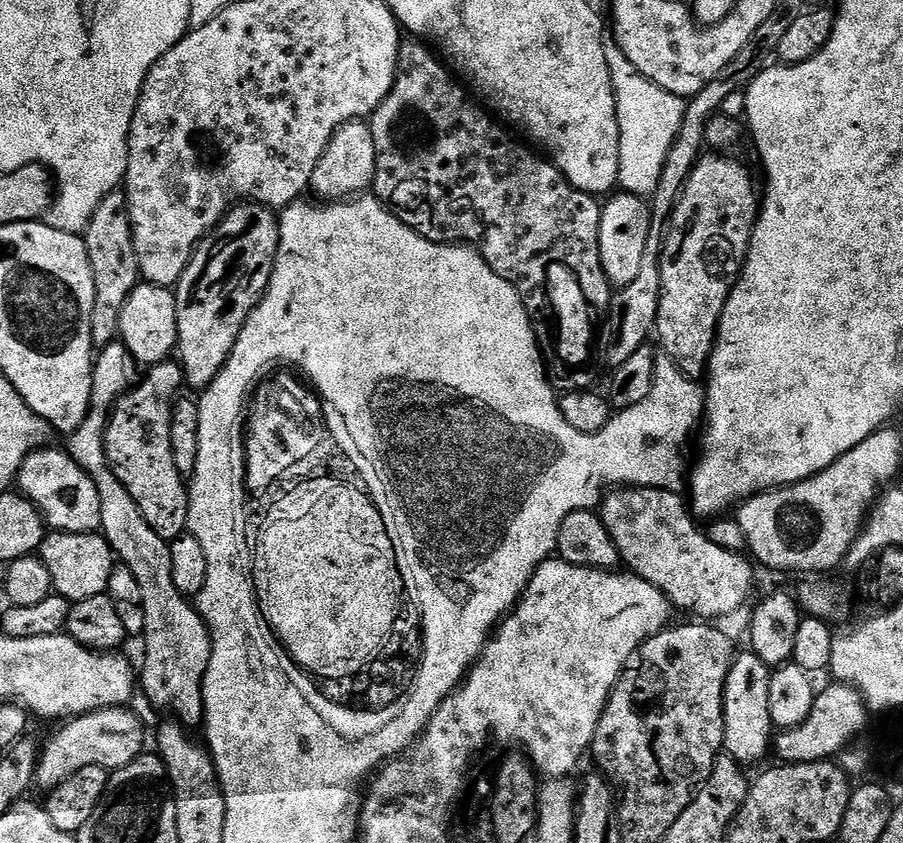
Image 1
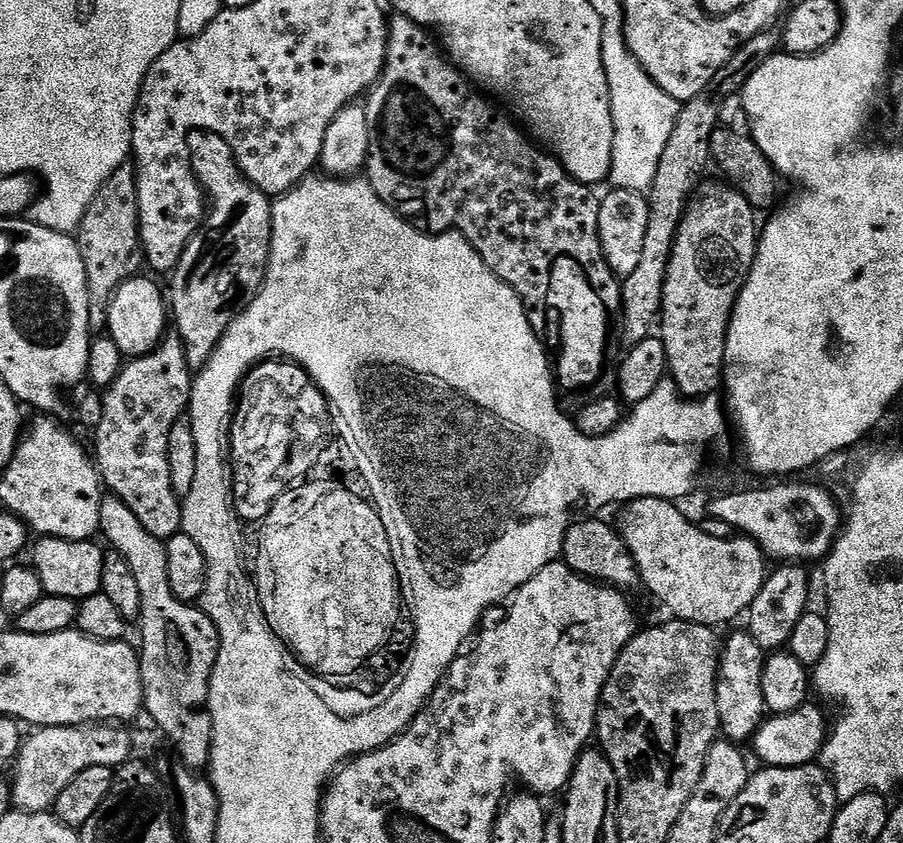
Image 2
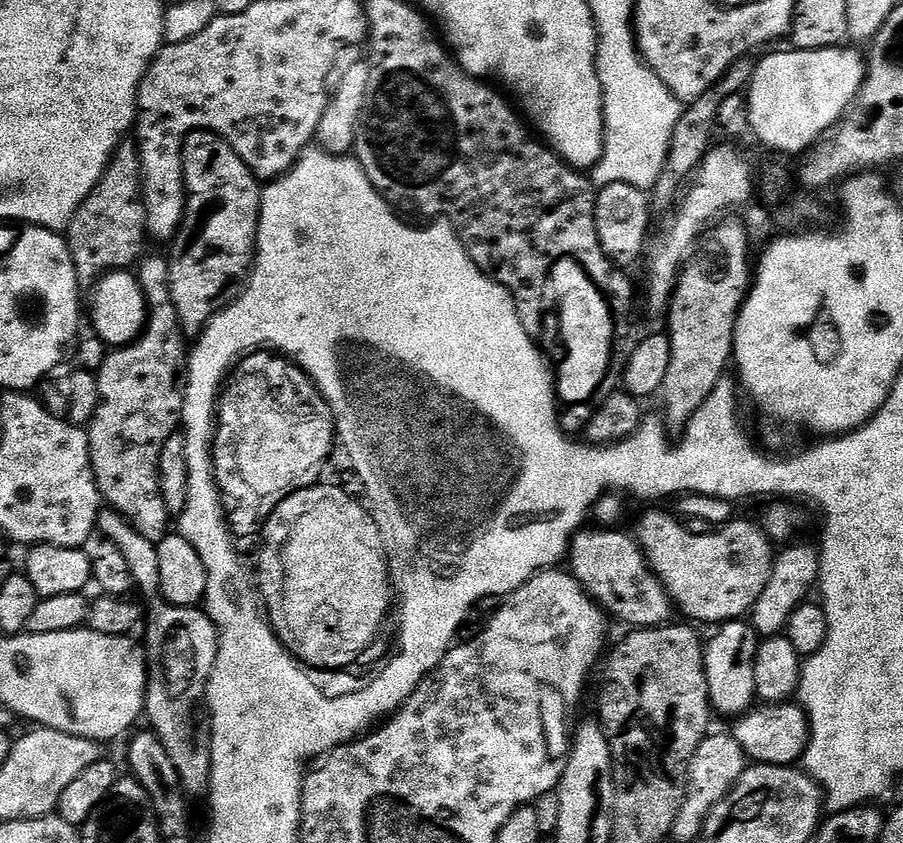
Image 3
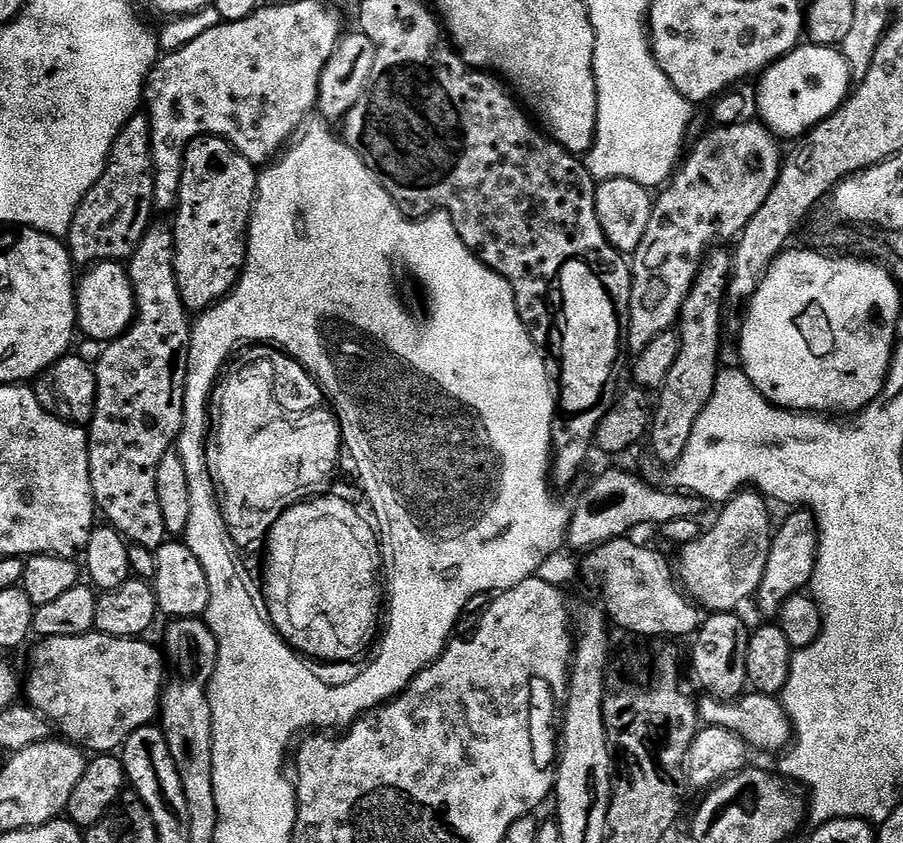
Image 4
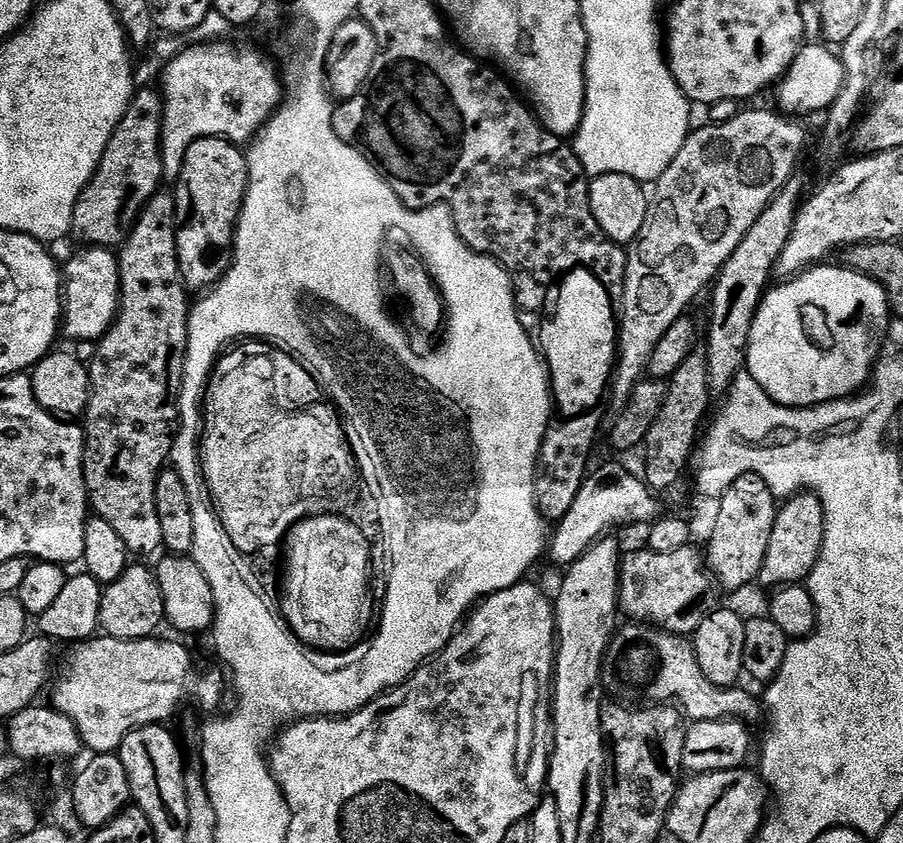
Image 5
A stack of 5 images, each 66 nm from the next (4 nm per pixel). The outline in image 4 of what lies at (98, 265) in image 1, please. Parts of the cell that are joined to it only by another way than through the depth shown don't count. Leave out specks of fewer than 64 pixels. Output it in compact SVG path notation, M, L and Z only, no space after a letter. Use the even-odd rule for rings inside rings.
M137 114L122 126L118 138L114 138L114 146L108 155L106 170L94 186L82 198L78 210L74 214L74 222L70 222L70 230L66 237L68 255L72 257L73 265L91 266L97 262L114 260L127 262L131 260L138 242L148 233L154 217L154 166L152 165L152 143L150 142L150 122L147 115Z

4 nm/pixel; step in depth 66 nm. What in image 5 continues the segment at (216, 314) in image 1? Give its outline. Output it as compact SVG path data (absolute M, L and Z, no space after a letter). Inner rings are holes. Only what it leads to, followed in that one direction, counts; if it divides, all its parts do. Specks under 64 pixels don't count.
M203 136L201 140L195 140L186 150L186 158L182 162L182 170L179 178L174 181L174 195L176 197L176 241L178 242L178 266L184 279L184 286L189 293L200 294L205 290L211 289L212 285L228 271L230 263L230 253L236 239L236 223L240 217L240 211L246 198L248 189L248 157L237 145L231 144L223 136Z

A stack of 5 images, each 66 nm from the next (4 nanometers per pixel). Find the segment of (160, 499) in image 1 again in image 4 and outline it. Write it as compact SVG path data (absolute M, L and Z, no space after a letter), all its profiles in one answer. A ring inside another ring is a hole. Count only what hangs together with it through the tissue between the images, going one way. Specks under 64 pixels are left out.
M156 222L149 227L148 233L142 238L142 242L138 242L131 260L127 261L126 271L136 295L136 318L132 321L132 325L117 340L111 341L103 349L100 360L94 365L96 381L98 382L98 398L96 399L96 409L92 415L92 422L86 428L88 434L88 457L90 458L90 482L92 483L92 493L96 499L99 515L103 519L105 516L108 519L105 521L115 528L128 541L129 545L149 550L161 548L164 541L169 539L166 522L162 522L162 510L158 507L158 486L154 486L154 478L158 478L158 462L162 462L162 454L173 451L184 425L184 387L186 386L186 374L188 373L188 355L190 354L190 346L192 345L190 313L184 307L182 294L178 294L178 282L174 274L175 257L176 247L174 246L171 227L167 223L164 225Z

